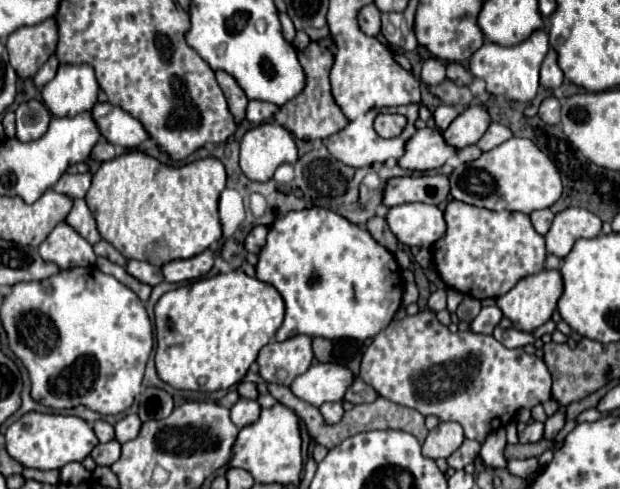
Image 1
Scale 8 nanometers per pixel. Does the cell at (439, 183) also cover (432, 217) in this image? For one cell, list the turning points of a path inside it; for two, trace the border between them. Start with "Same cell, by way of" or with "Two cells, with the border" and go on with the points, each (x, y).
Two cells, with the border (390, 208), (398, 205), (404, 205), (404, 203), (413, 202), (420, 202), (438, 206)

